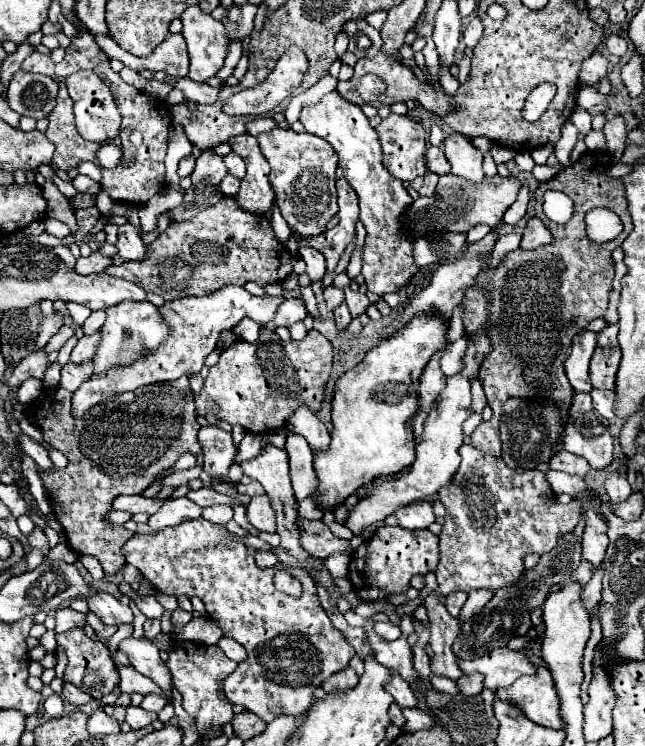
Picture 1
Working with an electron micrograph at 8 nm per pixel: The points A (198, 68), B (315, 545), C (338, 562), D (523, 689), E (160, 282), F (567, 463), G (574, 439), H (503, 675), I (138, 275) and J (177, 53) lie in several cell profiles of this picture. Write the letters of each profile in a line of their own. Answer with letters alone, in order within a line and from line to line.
A
B
C
D
E I
F
G
H
J

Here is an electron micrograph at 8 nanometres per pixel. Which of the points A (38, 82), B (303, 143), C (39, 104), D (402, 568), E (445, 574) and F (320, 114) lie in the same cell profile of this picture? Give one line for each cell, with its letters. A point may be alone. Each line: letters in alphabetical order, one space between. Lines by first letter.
A C
B
D
E
F

